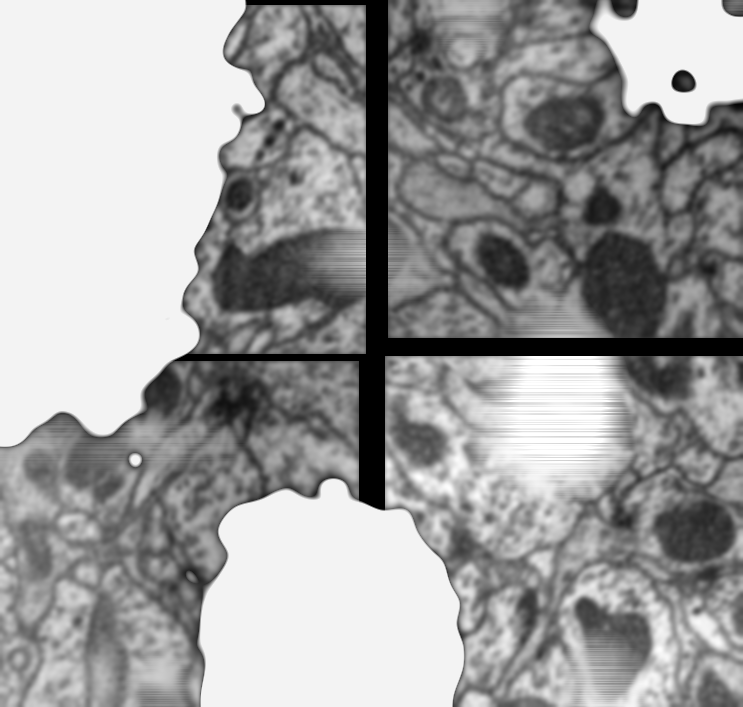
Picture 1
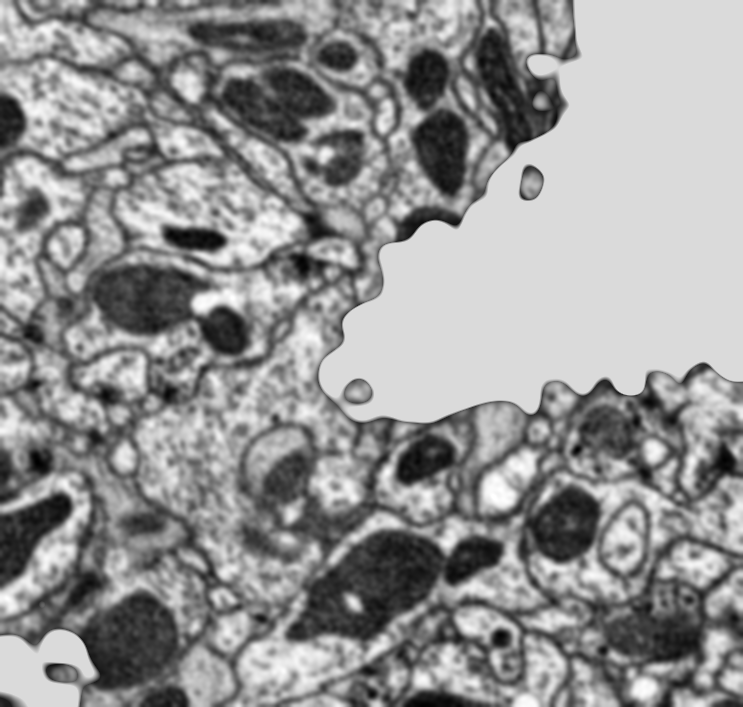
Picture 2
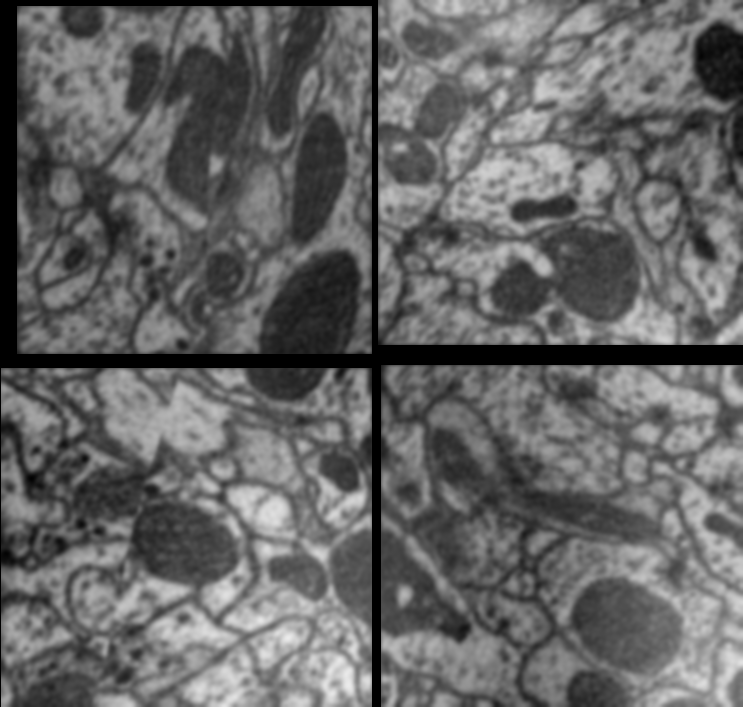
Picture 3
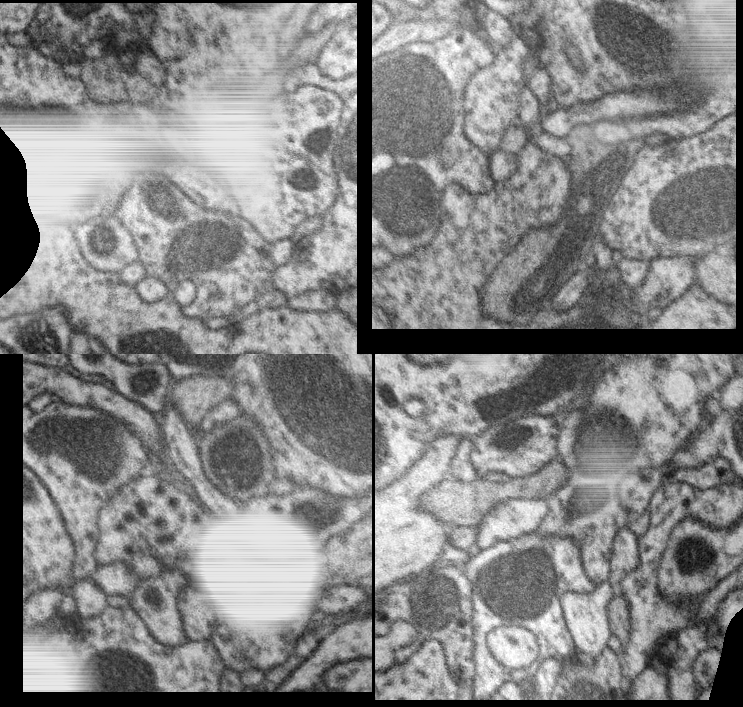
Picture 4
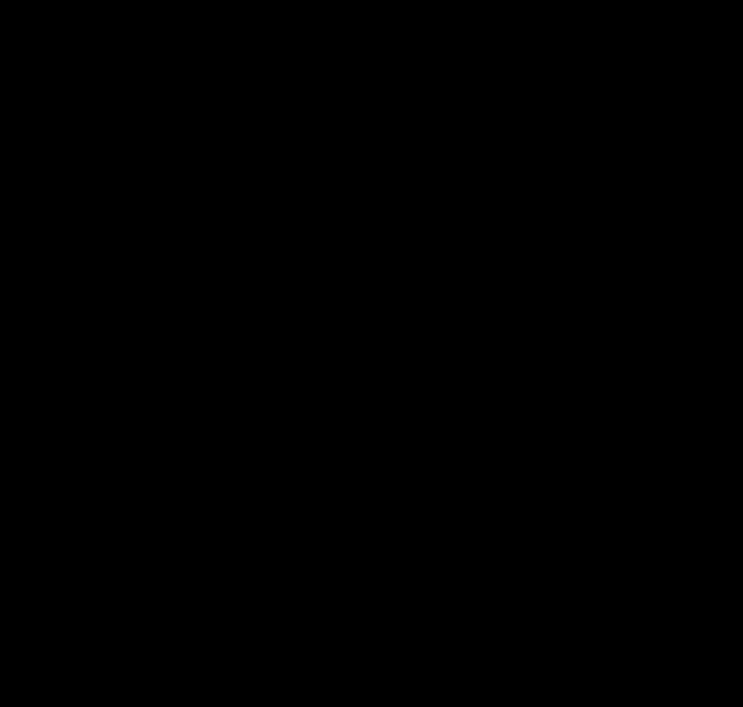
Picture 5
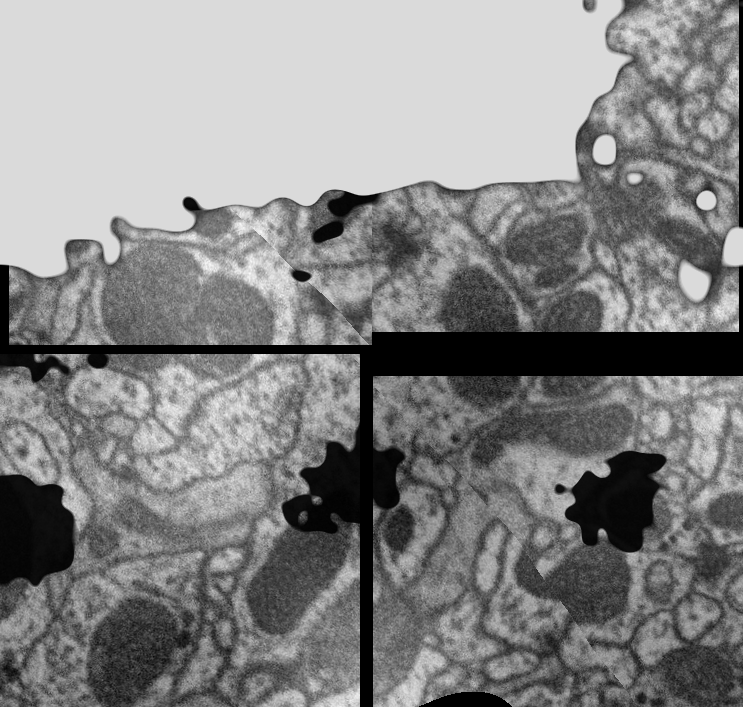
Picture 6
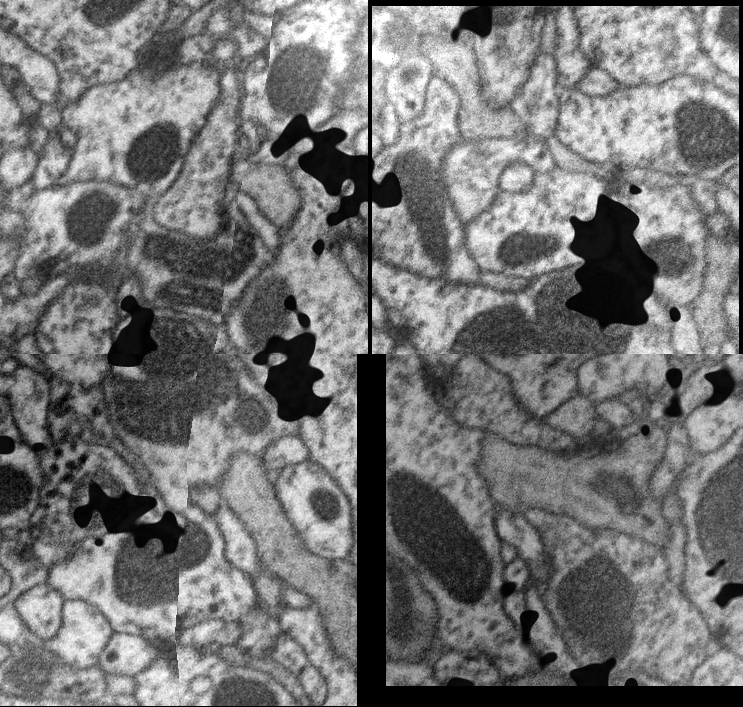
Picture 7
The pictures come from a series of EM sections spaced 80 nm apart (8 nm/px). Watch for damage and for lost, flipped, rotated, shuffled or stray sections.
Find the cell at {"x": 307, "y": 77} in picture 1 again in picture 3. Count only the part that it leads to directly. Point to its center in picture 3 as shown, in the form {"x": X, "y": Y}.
{"x": 185, "y": 414}

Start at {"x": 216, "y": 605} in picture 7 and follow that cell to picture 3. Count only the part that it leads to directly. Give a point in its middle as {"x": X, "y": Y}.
{"x": 193, "y": 549}

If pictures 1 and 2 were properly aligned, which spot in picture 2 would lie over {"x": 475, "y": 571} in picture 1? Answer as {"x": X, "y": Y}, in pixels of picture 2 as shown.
{"x": 137, "y": 395}

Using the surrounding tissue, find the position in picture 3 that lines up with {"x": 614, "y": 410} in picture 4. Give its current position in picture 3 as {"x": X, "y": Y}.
{"x": 400, "y": 579}

